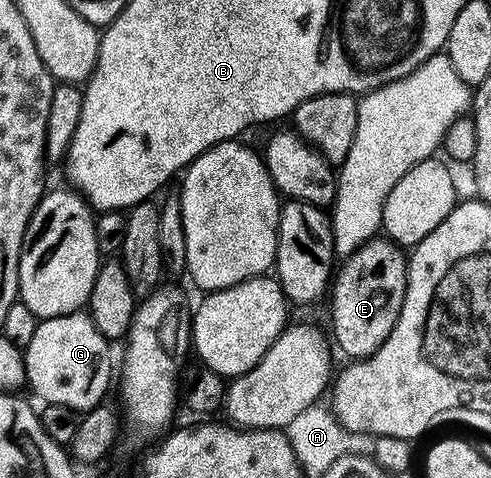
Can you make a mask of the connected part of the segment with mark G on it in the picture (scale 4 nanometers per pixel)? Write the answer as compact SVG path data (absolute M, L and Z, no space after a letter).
M81 311L73 312L67 316L57 316L51 320L39 320L36 326L36 334L32 334L32 342L28 342L28 346L24 349L24 355L26 358L26 382L29 391L34 391L36 395L42 399L42 402L46 404L55 404L56 406L64 406L65 408L72 409L75 414L85 414L90 412L99 404L103 403L106 398L106 391L111 391L112 388L112 376L110 380L110 347L112 347L111 341L106 339L104 334L100 332L93 324L93 318L89 314L83 314Z

